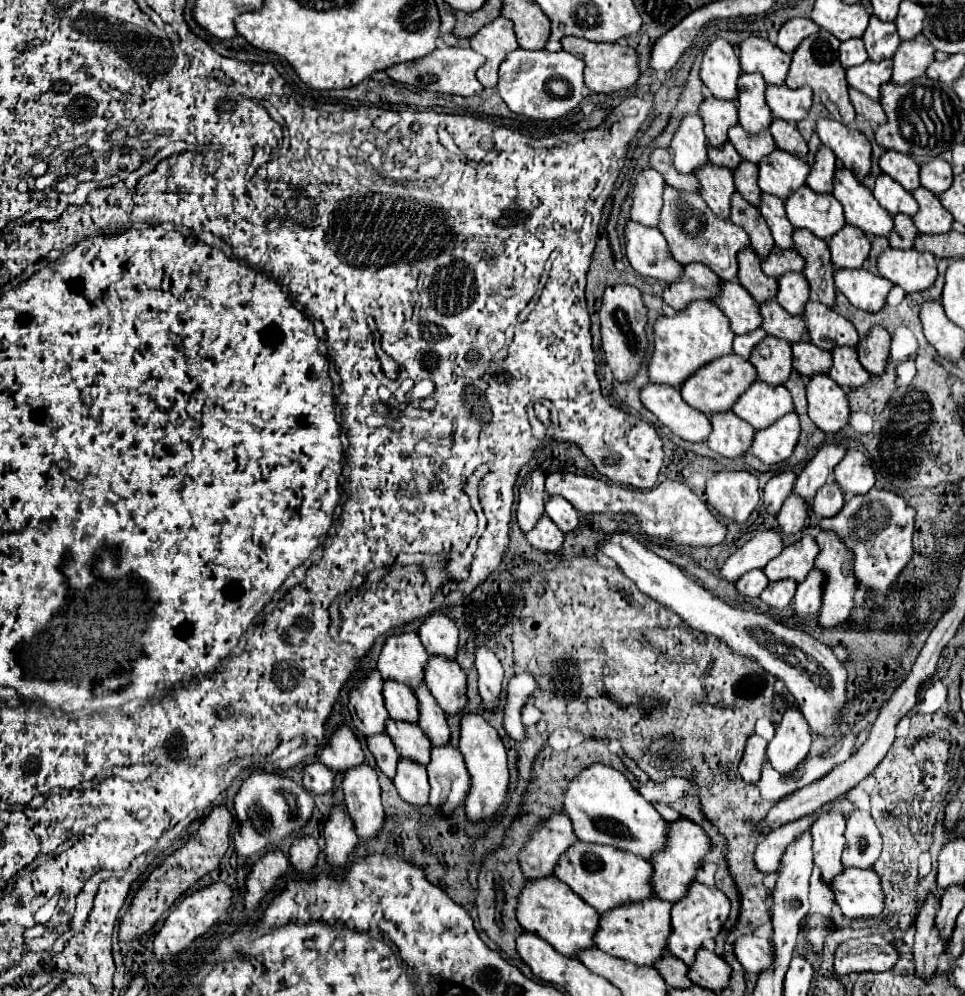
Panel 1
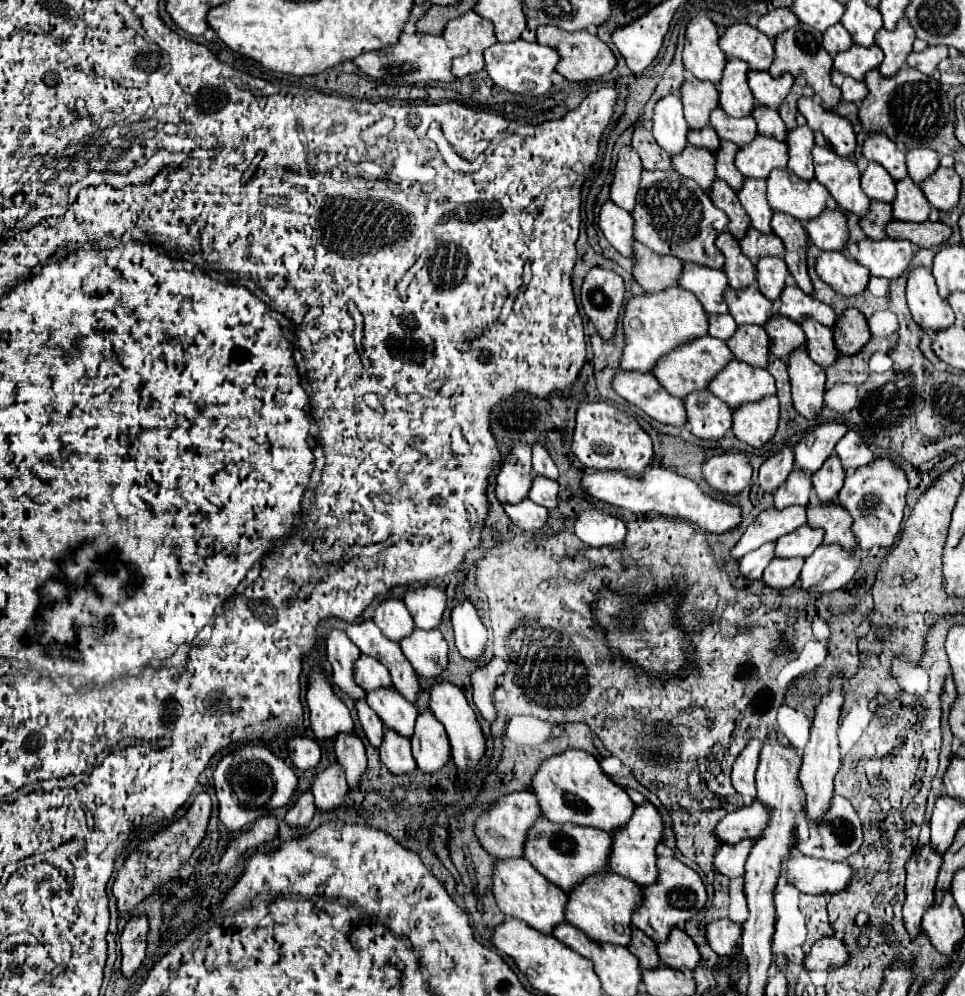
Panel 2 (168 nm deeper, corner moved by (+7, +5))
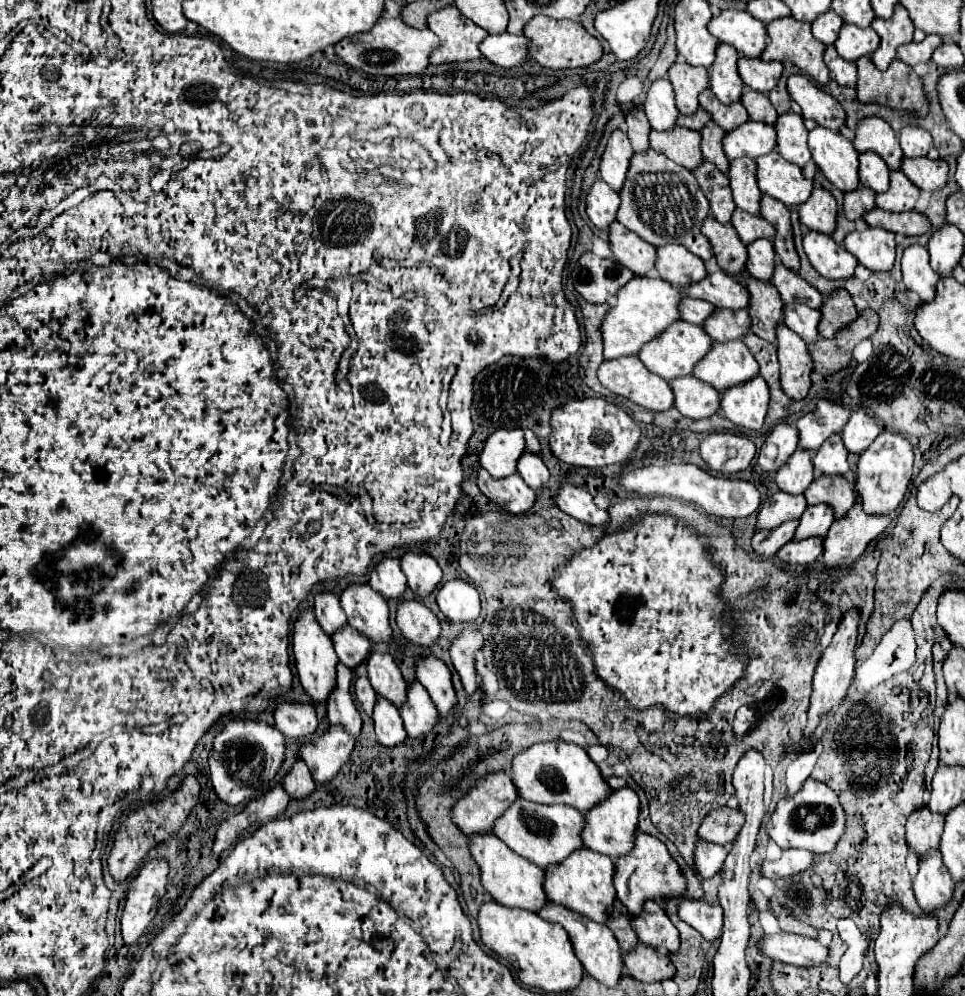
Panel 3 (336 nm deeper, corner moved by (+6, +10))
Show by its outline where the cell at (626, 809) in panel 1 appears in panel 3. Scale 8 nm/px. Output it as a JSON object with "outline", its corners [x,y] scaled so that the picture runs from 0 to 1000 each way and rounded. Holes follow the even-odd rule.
{"outline":[[[565,744],[550,748],[544,756],[538,756],[534,760],[530,780],[534,782],[538,800],[561,808],[583,806],[602,816],[608,816],[610,812],[627,804],[635,794],[625,782],[621,770],[608,760],[606,752],[590,744]]]}

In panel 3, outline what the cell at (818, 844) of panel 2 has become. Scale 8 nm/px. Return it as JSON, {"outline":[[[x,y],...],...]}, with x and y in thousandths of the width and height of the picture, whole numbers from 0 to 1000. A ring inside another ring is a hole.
{"outline":[[[836,782],[824,800],[809,802],[799,824],[801,830],[797,832],[797,838],[809,852],[826,850],[842,856],[861,856],[876,836],[876,814],[867,796],[847,782]]]}

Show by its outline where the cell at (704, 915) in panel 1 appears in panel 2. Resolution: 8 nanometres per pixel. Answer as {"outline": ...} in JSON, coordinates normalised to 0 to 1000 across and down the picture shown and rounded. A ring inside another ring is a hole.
{"outline":[[[682,859],[682,886],[678,886],[678,890],[665,890],[665,898],[669,898],[669,906],[657,914],[655,928],[674,938],[678,946],[688,946],[694,938],[694,932],[707,930],[713,922],[727,916],[732,908],[732,892],[725,880],[703,861],[690,859]]]}

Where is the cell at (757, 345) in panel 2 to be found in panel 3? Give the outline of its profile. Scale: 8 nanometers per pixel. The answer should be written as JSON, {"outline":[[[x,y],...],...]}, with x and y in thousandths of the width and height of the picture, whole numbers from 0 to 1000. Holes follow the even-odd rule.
{"outline":[[[745,310],[745,318],[737,318],[733,326],[728,326],[733,336],[739,342],[768,342],[778,332],[778,318],[774,312],[758,312]]]}

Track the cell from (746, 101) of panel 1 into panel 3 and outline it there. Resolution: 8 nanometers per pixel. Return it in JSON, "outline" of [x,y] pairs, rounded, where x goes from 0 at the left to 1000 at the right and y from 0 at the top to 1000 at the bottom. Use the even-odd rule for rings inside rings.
{"outline":[[[749,43],[743,47],[743,59],[735,71],[737,75],[735,87],[741,93],[741,97],[751,105],[766,103],[770,95],[772,85],[766,77],[764,61],[766,61],[766,53],[762,47],[749,45]]]}

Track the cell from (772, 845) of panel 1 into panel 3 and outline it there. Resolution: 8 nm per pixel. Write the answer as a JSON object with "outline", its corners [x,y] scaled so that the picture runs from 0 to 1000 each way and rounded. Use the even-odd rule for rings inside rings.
{"outline":[[[724,844],[720,852],[720,872],[728,883],[735,883],[749,874],[749,866],[755,854],[749,848],[741,848],[735,844]]]}

